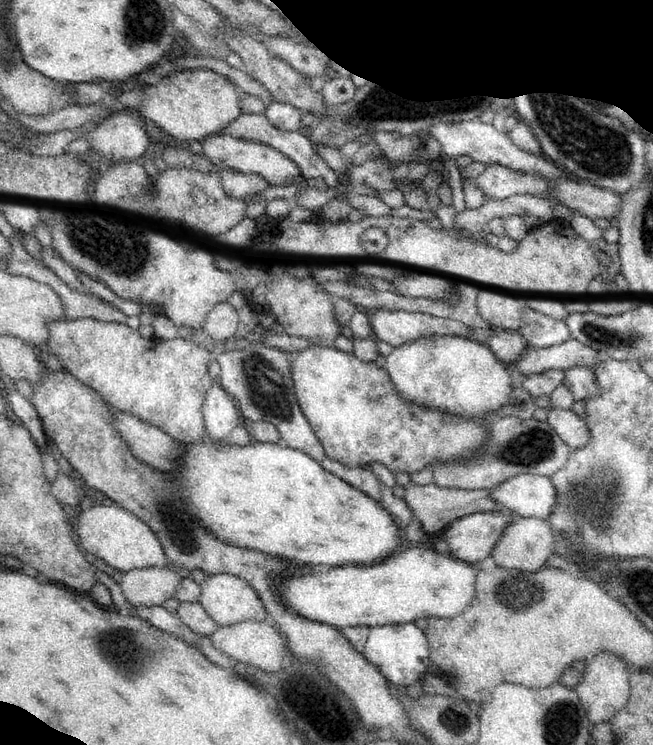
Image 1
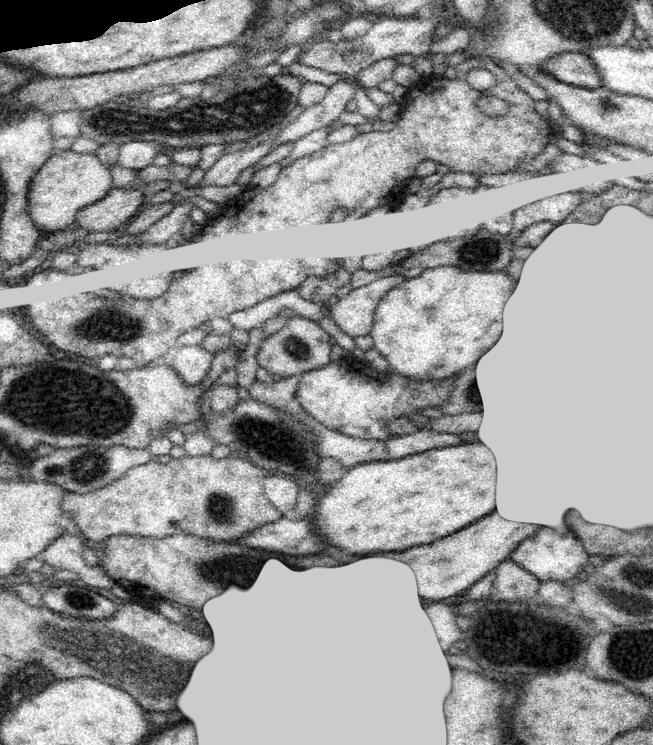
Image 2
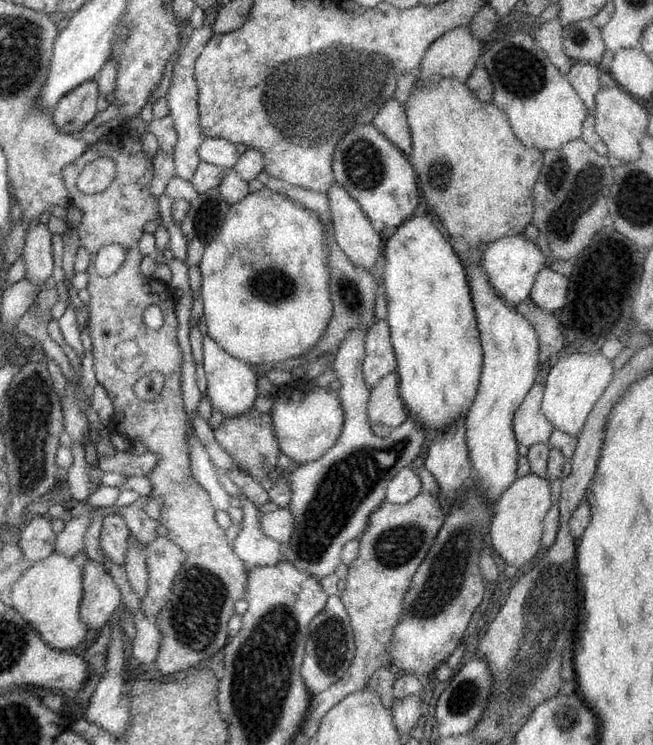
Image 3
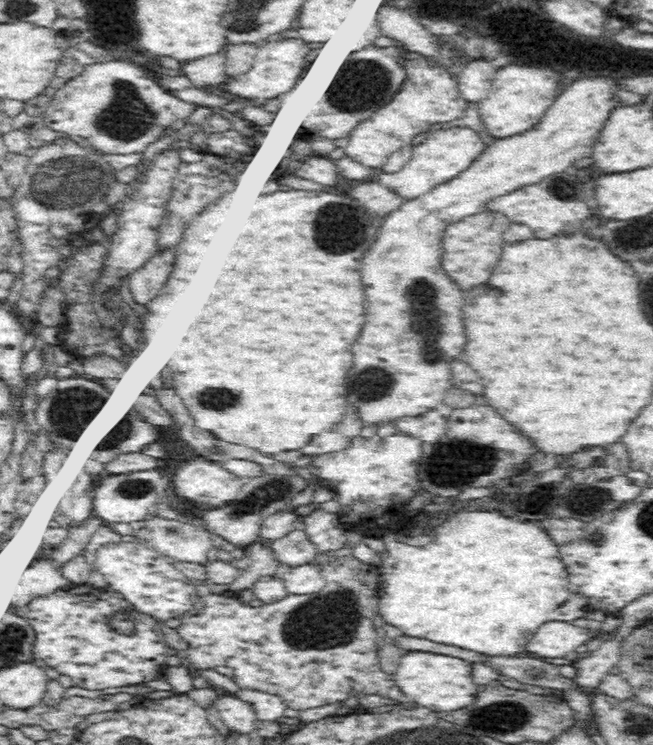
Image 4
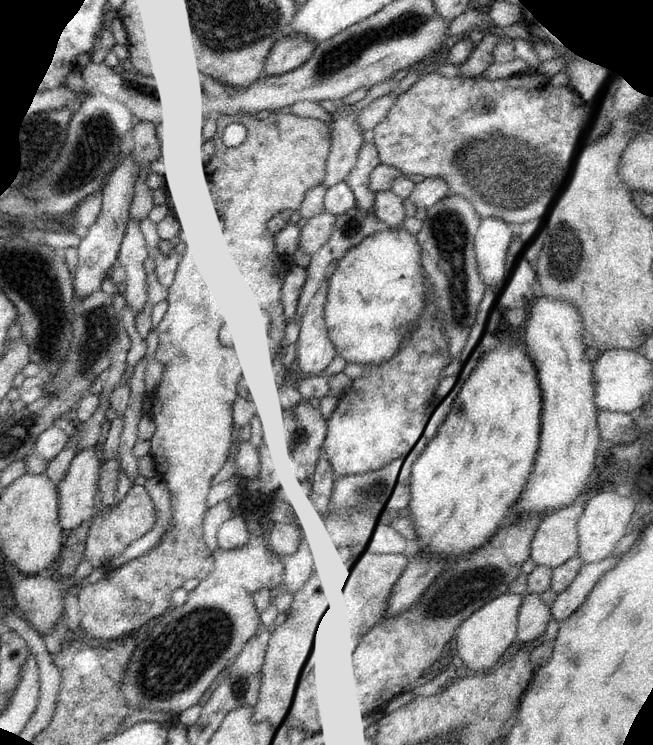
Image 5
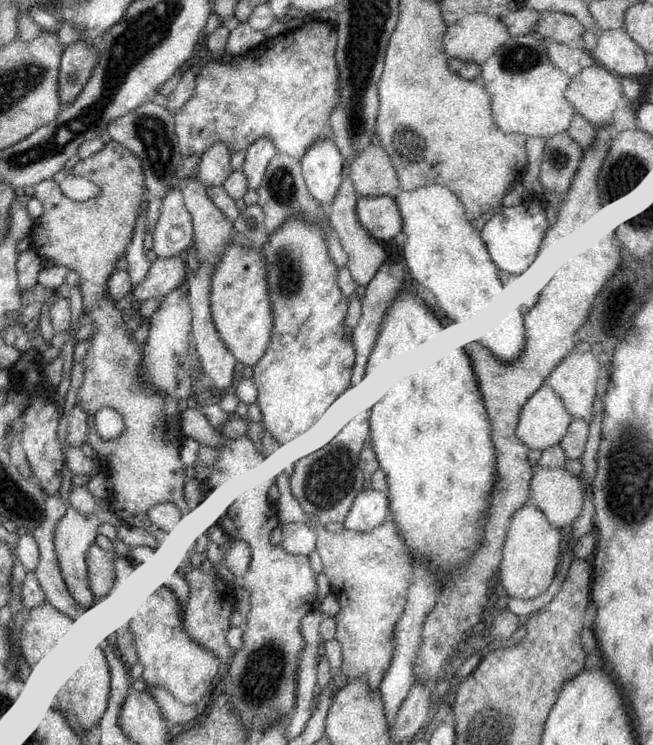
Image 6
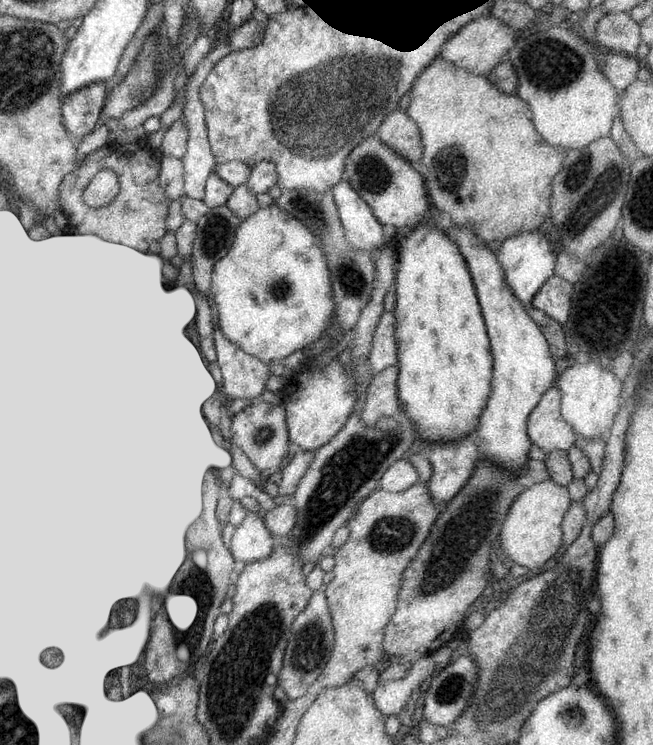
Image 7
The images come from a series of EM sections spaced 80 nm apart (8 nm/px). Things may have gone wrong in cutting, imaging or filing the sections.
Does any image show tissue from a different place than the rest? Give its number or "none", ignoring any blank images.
4

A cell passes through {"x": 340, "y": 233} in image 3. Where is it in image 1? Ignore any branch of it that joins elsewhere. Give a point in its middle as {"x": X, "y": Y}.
{"x": 527, "y": 495}

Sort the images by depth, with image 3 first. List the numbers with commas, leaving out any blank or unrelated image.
3, 7, 2, 5, 1, 6

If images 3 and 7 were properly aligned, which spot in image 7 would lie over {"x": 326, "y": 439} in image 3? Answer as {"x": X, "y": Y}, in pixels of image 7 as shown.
{"x": 330, "y": 429}

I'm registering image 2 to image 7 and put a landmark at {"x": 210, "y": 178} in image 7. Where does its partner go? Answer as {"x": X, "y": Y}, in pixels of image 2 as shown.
{"x": 539, "y": 221}

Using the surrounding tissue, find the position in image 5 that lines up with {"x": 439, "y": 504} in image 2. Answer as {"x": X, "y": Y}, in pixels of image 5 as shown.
{"x": 503, "y": 432}

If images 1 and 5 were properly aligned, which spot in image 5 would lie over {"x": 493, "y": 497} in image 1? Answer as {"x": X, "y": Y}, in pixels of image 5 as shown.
{"x": 497, "y": 270}

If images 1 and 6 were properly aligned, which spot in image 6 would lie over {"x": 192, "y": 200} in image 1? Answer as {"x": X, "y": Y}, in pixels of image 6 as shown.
{"x": 150, "y": 629}

